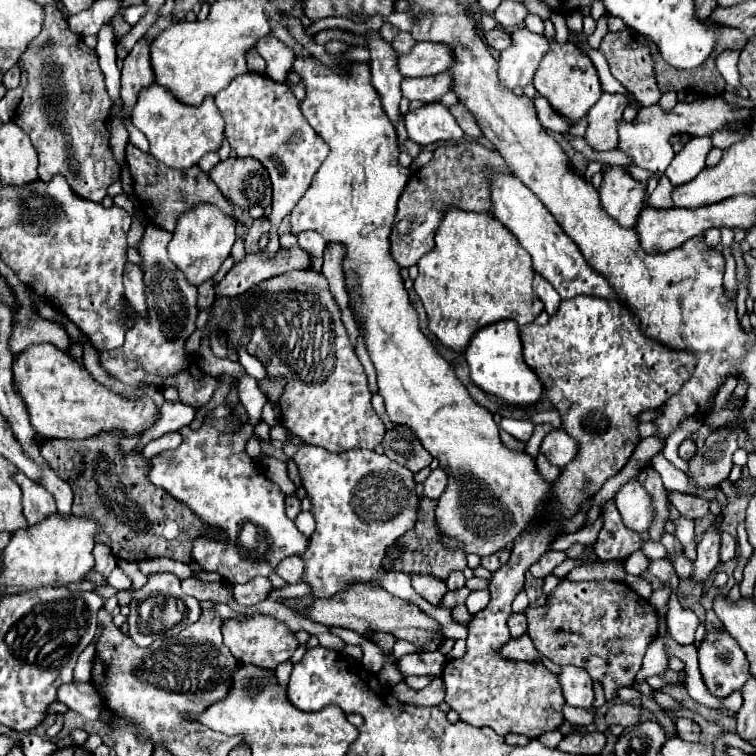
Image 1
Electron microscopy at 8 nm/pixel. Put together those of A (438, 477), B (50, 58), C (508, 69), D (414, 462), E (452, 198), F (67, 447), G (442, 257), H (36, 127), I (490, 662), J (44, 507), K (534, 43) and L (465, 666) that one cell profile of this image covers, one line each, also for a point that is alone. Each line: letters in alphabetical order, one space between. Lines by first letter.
A
B H
C K
D
E
F
G
I L
J

